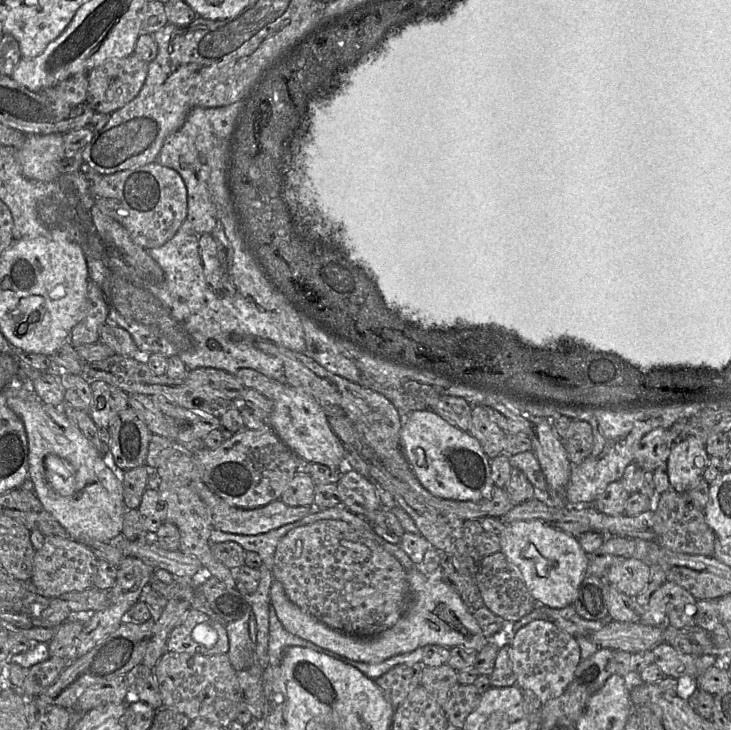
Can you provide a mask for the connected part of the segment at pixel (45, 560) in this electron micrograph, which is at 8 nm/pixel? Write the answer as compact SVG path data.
M45 536L41 549L34 554L30 584L43 598L51 599L70 592L82 592L95 587L98 571L95 553L81 541L58 536Z

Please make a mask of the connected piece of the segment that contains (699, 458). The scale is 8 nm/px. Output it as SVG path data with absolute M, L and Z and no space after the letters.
M687 436L674 444L667 459L670 486L678 493L686 493L702 478L710 456L705 443Z

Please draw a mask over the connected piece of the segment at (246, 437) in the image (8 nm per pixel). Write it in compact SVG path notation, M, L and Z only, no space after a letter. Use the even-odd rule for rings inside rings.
M269 425L257 430L244 428L215 449L201 448L193 453L202 482L228 505L241 509L256 509L280 500L296 475L296 459Z

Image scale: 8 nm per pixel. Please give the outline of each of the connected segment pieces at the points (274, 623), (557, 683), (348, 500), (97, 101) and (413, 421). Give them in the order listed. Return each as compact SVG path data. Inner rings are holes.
M270 608L269 611L269 639L268 639L268 664L280 665L286 650L290 647L309 648L316 652L323 653L339 659L339 657L312 642L304 640L288 632L279 621L276 612Z
M533 620L515 631L508 640L502 640L502 643L509 645L516 685L522 690L533 691L543 704L563 694L581 661L577 639L551 621Z
M344 469L337 483L341 503L357 515L368 515L380 510L375 484L354 470Z
M136 55L111 59L87 73L86 103L96 112L111 114L139 94L147 73L148 62Z
M414 411L402 416L401 450L423 488L445 500L473 502L491 495L495 486L491 477L490 459L473 436L431 411Z

